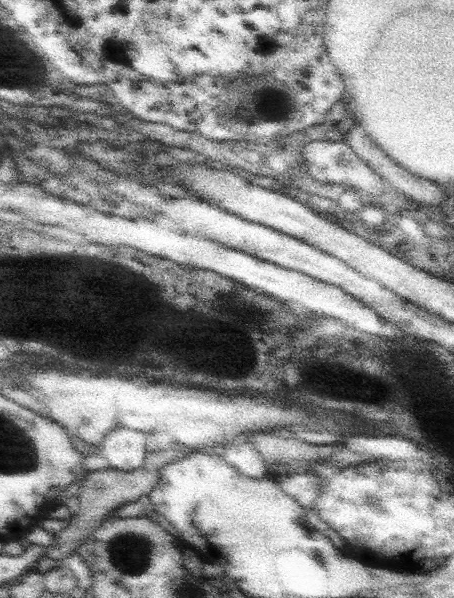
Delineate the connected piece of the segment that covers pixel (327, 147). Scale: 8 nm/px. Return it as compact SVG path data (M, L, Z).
M316 141L316 143L308 143L302 151L302 161L306 163L306 171L308 175L318 181L318 183L346 183L348 187L352 189L362 189L366 191L368 195L378 195L380 191L386 191L390 187L390 183L382 181L376 173L372 173L370 165L366 161L360 161L352 151L350 147L344 143L344 141L334 141L334 143L328 143L328 141Z

